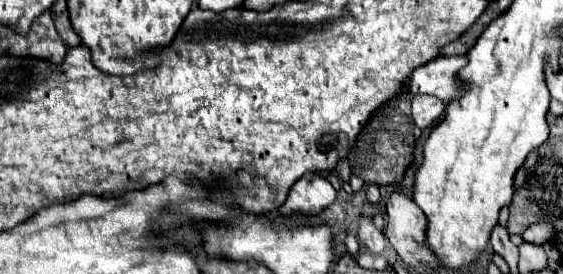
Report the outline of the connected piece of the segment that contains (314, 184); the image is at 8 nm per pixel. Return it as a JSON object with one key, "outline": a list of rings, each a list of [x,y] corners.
{"outline":[[[305,174],[295,182],[291,188],[291,194],[287,196],[287,202],[279,208],[281,214],[317,214],[323,208],[327,208],[335,200],[335,188],[327,178],[321,174]]]}

